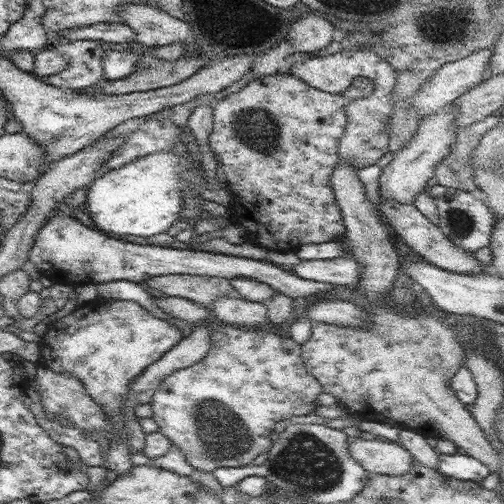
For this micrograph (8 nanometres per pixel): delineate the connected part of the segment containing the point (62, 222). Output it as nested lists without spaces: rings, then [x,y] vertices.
[[[56,208],[56,213],[48,217],[48,223],[42,225],[34,245],[29,253],[29,260],[36,264],[43,276],[52,283],[67,283],[73,286],[90,283],[129,280],[142,282],[152,276],[190,274],[200,276],[218,276],[232,280],[236,276],[246,276],[260,280],[276,292],[284,292],[290,298],[310,296],[326,292],[334,284],[317,280],[306,280],[283,266],[265,260],[256,260],[234,255],[222,255],[198,250],[177,250],[176,248],[133,244],[102,233],[97,229],[82,224],[76,217],[66,215]]]

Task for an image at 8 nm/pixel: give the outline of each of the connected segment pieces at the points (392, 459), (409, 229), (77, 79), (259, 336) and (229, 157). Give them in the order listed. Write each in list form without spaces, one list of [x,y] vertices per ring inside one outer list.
[[[349,437],[348,452],[372,475],[403,475],[414,461],[412,454],[398,442],[377,438]]]
[[[378,192],[378,196],[380,196],[379,210],[381,210],[383,216],[387,217],[387,222],[394,232],[400,235],[404,247],[419,254],[434,266],[444,270],[460,274],[470,274],[470,276],[484,274],[484,271],[482,271],[484,270],[484,265],[480,263],[480,260],[477,260],[472,252],[457,246],[450,238],[447,238],[447,234],[444,234],[444,231],[437,224],[434,224],[432,220],[428,220],[414,204],[388,202],[386,198],[382,198],[380,192]]]
[[[75,40],[67,44],[54,46],[70,60],[68,68],[62,72],[47,76],[45,82],[55,87],[72,90],[95,86],[105,79],[101,65],[106,46],[95,40]]]
[[[228,324],[214,328],[208,354],[200,362],[165,377],[154,392],[151,417],[195,469],[214,472],[218,467],[251,464],[258,455],[272,448],[270,434],[276,422],[315,412],[322,386],[308,373],[301,357],[301,344],[286,335],[286,328],[280,331],[269,325],[244,328]]]
[[[279,73],[266,75],[259,79],[250,81],[238,92],[230,93],[223,100],[217,102],[213,108],[213,128],[209,137],[209,144],[217,160],[224,167],[224,174],[228,182],[227,190],[230,192],[232,208],[237,207],[238,214],[231,215],[231,221],[236,226],[242,226],[246,231],[246,238],[250,243],[257,243],[265,249],[277,252],[295,252],[303,245],[321,244],[332,240],[341,240],[346,231],[342,218],[342,212],[335,200],[334,191],[331,184],[332,174],[336,166],[342,162],[339,155],[339,141],[344,135],[347,126],[347,115],[345,112],[345,100],[364,99],[373,91],[373,82],[370,79],[359,79],[355,84],[348,88],[344,95],[332,95],[332,93],[318,90],[310,86],[302,79],[290,73]]]

